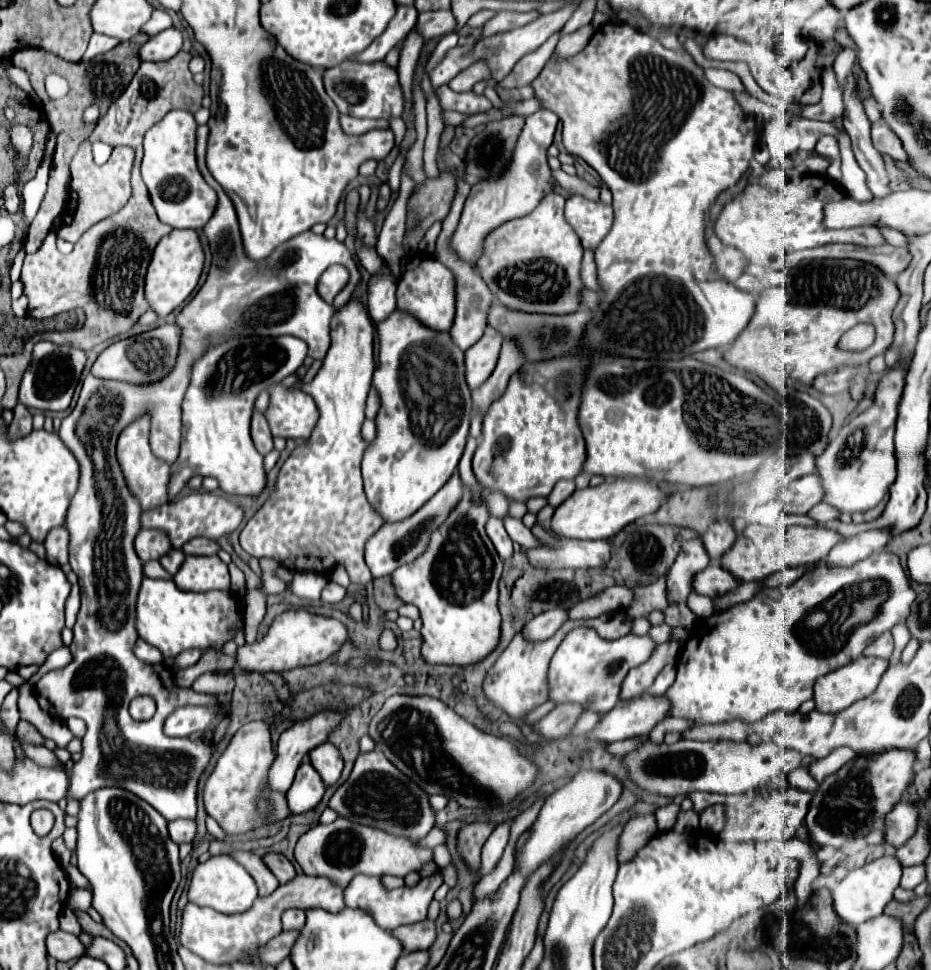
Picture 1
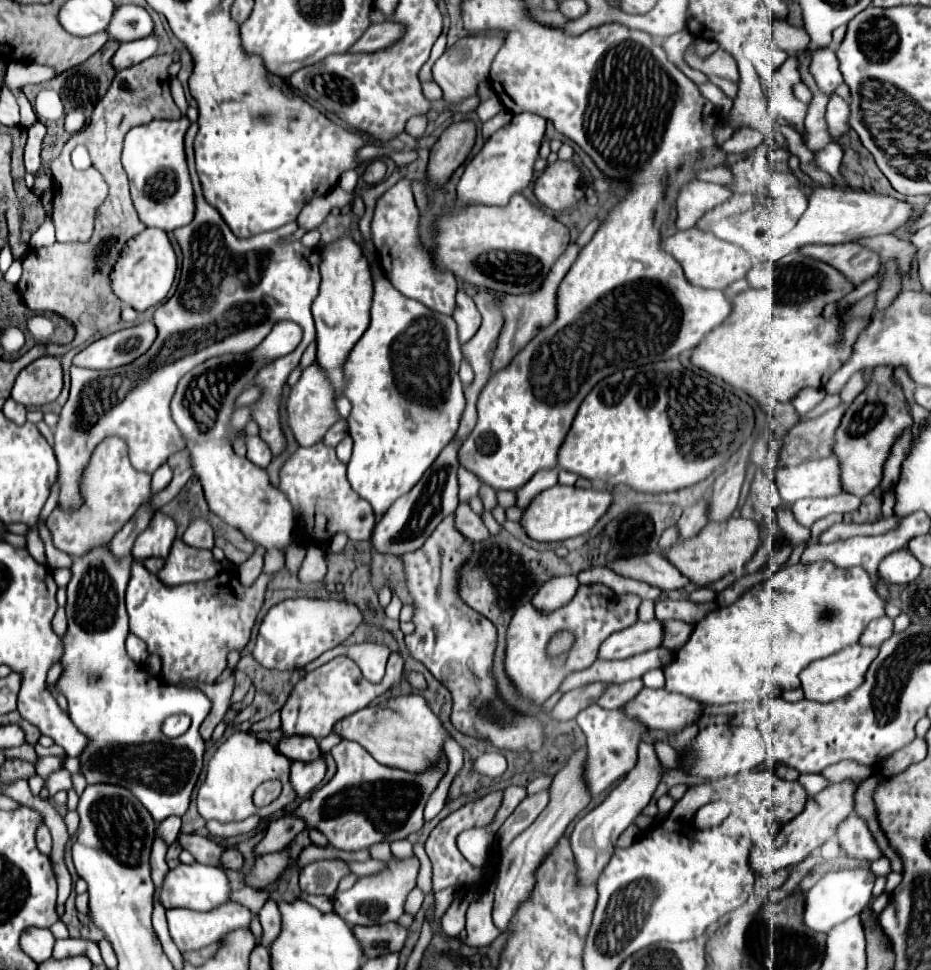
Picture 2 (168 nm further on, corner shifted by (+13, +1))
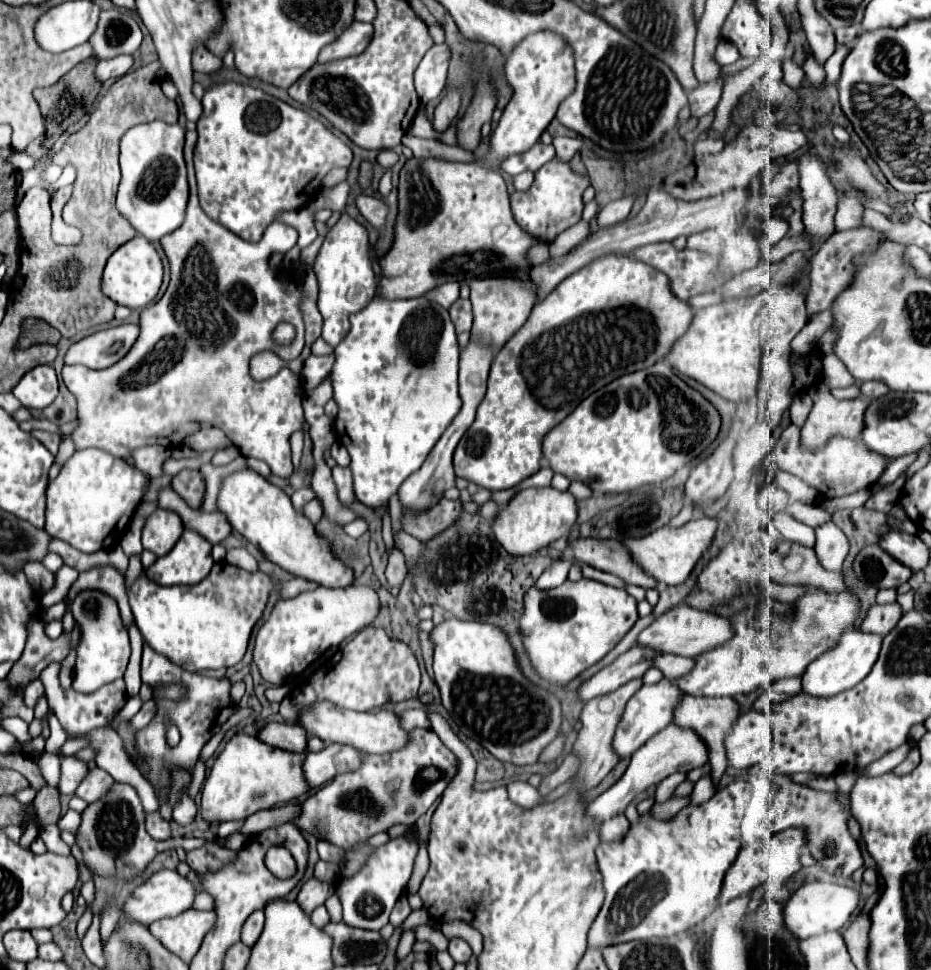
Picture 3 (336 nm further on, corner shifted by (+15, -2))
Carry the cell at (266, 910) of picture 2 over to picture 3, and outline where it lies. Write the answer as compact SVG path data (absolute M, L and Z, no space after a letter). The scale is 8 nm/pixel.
M257 910L249 916L249 920L245 920L245 928L241 930L241 942L243 944L249 944L253 946L257 942L257 938L261 936L261 930L263 930L263 924L265 924L265 916L263 916L263 910Z

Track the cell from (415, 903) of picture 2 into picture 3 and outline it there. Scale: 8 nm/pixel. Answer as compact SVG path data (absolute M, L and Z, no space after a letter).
M403 894L399 900L397 900L397 904L395 904L395 908L393 908L393 912L391 912L391 924L393 926L399 926L407 916L411 914L411 908L409 908L409 902L407 902L407 896Z

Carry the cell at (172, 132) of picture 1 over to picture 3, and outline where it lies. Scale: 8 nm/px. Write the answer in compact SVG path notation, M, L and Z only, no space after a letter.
M149 122L131 128L121 138L121 184L117 192L117 210L127 216L137 234L157 242L177 230L185 218L189 196L187 172L183 160L185 130L179 124Z

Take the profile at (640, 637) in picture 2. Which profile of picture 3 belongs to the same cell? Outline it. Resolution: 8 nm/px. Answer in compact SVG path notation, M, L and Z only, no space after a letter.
M675 606L669 612L665 612L663 616L659 616L651 626L647 626L639 634L637 644L651 646L659 652L671 652L671 654L693 658L693 656L699 656L703 652L709 652L709 650L721 646L723 642L731 640L733 636L735 636L735 632L733 632L733 626L727 618L723 618L719 614L695 610L691 606Z

